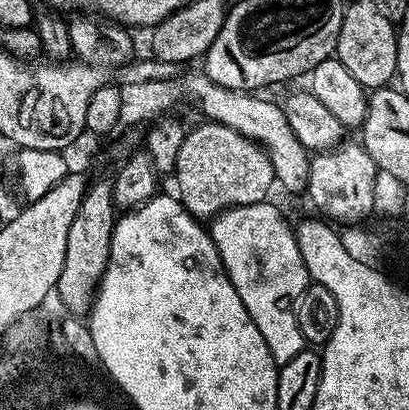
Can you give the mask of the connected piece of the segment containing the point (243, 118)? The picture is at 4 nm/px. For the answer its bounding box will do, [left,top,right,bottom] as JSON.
[181,73,312,191]

